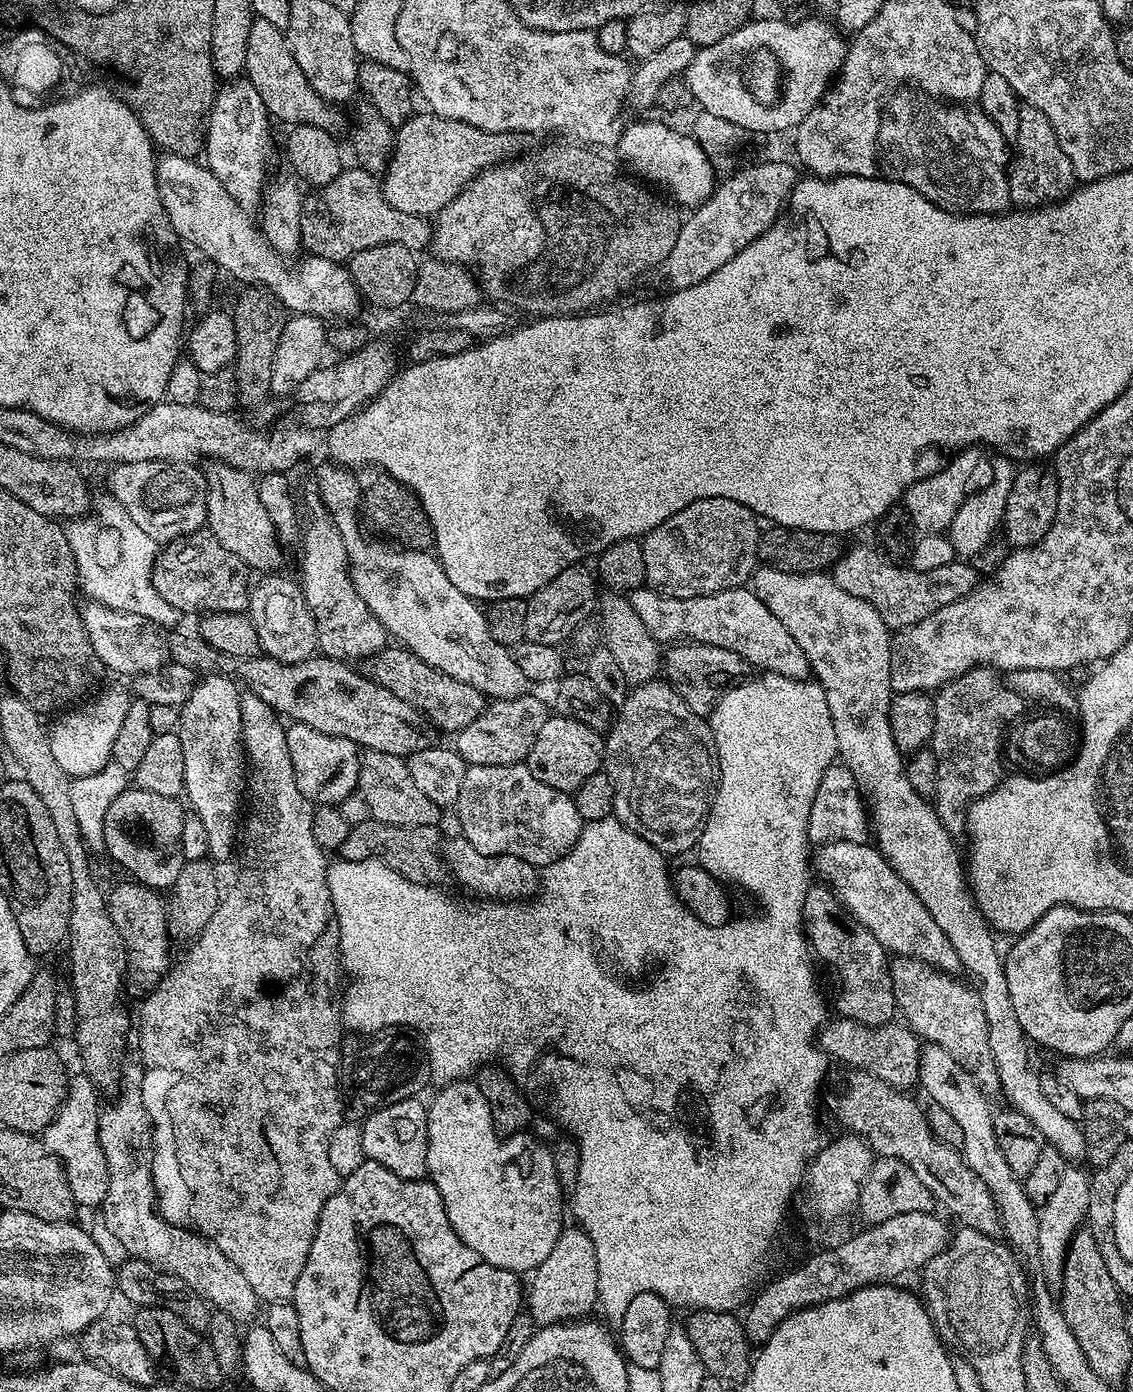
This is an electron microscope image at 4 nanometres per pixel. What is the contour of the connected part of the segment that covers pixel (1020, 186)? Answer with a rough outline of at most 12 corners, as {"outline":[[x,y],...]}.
{"outline":[[1021,107],[1008,189],[1017,209],[1055,204],[1078,181],[1042,110]]}

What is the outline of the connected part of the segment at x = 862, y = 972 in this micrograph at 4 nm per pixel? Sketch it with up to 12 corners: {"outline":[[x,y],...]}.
{"outline":[[809,887],[802,928],[839,1015],[898,1012],[889,953],[835,892]]}

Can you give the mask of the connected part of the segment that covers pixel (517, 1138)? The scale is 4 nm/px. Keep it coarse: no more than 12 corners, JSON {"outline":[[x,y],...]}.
{"outline":[[475,1082],[428,1109],[427,1179],[490,1266],[566,1227],[551,1147],[501,1137]]}

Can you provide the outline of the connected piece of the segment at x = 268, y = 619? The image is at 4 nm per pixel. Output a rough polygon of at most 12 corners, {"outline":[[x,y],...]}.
{"outline":[[264,574],[246,612],[259,651],[283,664],[317,651],[295,579]]}

